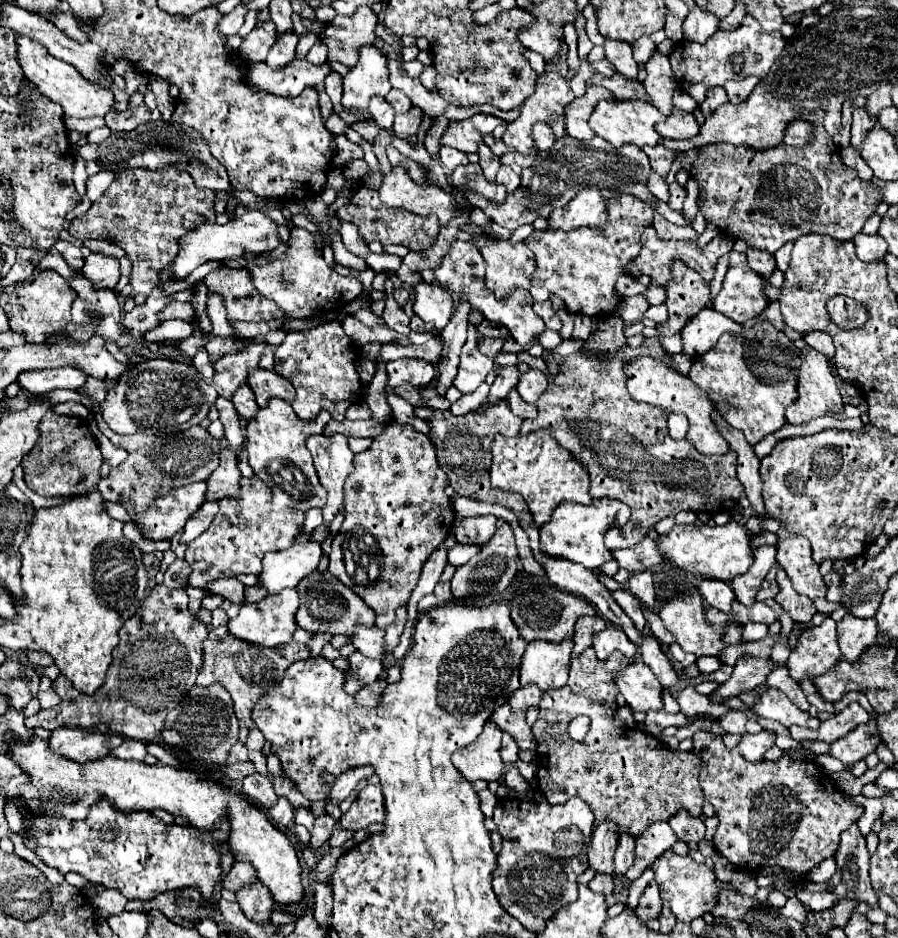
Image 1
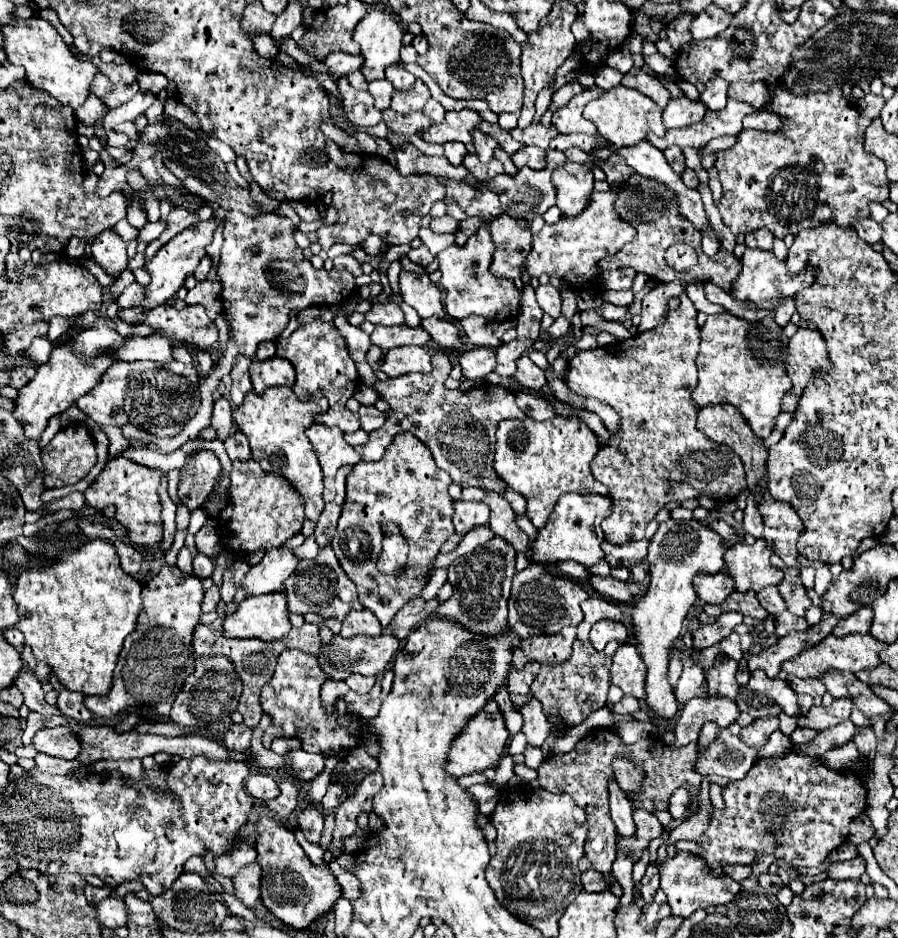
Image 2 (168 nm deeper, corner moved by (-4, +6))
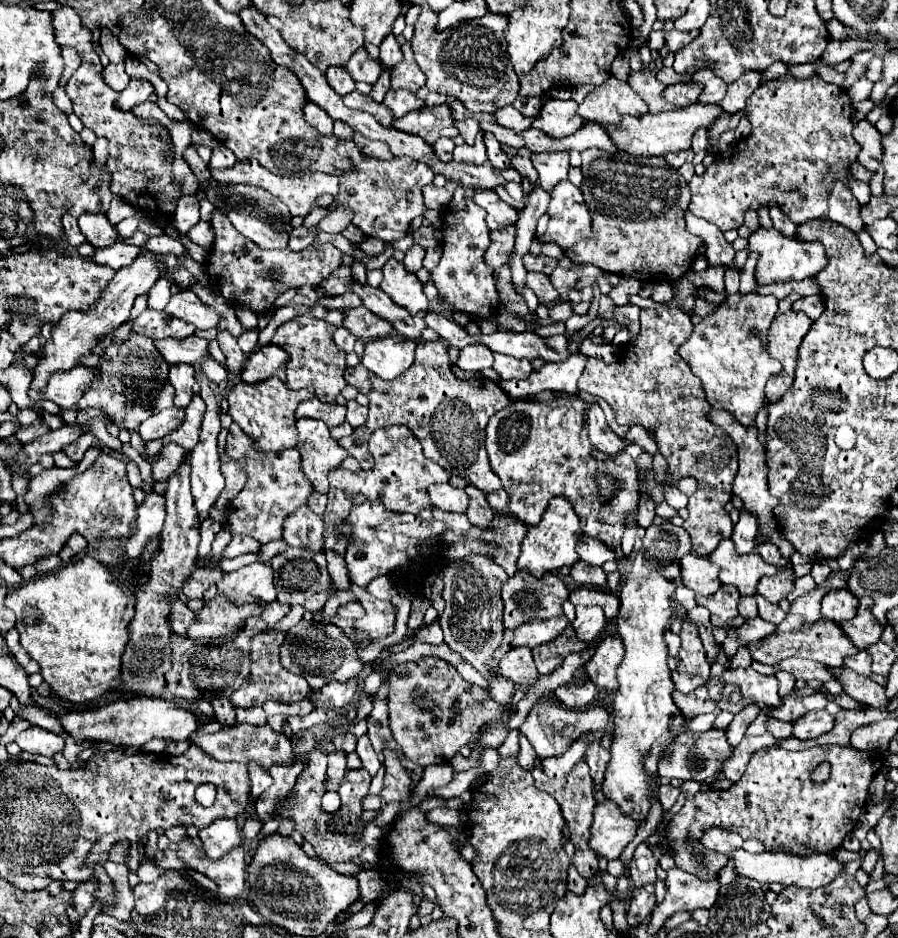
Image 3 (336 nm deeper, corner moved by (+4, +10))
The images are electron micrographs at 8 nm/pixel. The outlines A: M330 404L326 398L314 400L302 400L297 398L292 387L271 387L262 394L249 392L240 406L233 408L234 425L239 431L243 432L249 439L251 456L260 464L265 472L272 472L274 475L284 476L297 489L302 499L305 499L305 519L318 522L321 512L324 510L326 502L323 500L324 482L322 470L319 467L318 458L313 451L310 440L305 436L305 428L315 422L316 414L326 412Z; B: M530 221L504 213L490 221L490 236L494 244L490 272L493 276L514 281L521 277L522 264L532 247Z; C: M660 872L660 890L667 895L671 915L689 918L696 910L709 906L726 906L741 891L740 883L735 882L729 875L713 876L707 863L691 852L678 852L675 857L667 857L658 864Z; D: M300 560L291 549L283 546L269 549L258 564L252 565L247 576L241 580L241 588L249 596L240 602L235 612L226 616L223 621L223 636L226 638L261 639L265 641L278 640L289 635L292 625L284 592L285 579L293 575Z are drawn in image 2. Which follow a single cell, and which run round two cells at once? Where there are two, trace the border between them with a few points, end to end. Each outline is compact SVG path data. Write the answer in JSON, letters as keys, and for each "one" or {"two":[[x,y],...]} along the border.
{"A":"one","B":"one","C":"one","D":{"two":[[283,591],[266,593],[249,595]]}}

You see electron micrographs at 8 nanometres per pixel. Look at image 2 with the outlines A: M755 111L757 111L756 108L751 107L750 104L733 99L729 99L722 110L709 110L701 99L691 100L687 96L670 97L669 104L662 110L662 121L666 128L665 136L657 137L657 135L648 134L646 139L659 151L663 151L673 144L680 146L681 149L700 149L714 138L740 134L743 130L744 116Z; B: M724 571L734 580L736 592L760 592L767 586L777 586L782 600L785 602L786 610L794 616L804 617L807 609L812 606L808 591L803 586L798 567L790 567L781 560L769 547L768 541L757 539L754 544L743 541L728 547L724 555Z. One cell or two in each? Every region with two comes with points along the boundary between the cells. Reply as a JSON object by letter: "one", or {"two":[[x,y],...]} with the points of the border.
{"A":{"two":[[708,109],[697,123],[666,129]]},"B":{"two":[[774,553],[769,560],[783,573],[782,580],[777,586]]}}

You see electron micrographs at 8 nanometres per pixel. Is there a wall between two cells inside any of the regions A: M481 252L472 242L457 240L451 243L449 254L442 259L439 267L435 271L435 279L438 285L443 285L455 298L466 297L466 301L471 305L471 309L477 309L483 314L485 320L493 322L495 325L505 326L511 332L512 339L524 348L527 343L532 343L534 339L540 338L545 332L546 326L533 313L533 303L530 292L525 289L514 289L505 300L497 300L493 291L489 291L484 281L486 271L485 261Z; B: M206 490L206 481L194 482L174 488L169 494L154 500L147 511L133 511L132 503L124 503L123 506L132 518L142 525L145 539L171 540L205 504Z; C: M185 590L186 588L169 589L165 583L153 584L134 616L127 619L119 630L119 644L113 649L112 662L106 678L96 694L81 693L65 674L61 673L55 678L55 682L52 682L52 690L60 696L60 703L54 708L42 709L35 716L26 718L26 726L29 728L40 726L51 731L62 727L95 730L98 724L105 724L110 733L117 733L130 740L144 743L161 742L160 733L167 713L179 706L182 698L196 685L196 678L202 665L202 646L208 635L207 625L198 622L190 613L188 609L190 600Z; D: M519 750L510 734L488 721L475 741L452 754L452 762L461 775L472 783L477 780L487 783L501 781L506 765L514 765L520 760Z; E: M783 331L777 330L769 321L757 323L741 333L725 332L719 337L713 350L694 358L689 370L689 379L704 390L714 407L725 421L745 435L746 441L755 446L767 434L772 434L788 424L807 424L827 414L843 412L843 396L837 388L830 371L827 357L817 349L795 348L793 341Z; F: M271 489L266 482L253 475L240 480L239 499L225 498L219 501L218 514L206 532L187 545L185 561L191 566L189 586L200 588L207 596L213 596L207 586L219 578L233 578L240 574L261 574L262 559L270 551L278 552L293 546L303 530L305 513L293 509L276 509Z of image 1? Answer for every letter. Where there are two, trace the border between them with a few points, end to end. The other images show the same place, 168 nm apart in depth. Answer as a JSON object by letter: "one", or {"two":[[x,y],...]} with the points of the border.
{"A":"one","B":"one","C":"one","D":{"two":[[504,733],[501,737],[499,755],[505,765]]},"E":{"two":[[801,350],[801,362],[797,368],[797,396],[784,411],[786,421]]},"F":"one"}

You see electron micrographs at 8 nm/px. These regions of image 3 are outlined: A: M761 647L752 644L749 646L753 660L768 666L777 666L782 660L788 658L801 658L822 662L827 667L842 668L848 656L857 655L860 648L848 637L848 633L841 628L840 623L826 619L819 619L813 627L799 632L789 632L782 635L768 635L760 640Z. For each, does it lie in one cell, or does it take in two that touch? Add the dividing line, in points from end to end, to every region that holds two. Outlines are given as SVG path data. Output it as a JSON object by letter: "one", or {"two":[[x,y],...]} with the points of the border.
{"A":"one"}

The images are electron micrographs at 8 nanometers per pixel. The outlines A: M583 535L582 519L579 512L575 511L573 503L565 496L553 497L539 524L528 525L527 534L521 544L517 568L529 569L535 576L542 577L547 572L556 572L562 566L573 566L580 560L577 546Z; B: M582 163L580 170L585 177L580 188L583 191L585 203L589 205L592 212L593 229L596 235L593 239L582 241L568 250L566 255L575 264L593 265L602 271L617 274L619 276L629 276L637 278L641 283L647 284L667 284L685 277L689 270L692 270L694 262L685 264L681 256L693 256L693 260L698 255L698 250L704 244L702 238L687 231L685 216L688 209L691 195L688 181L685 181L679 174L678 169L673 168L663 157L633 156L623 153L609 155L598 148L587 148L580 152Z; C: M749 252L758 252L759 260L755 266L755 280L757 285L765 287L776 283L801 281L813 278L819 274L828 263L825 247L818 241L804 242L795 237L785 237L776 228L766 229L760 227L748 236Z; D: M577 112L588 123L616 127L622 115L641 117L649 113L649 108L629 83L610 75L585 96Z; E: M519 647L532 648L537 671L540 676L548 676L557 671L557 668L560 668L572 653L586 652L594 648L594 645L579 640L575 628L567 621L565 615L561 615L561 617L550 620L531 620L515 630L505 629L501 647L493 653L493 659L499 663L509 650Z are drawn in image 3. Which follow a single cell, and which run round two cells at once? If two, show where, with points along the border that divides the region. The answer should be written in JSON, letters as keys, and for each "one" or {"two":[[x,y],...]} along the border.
{"A":"one","B":"one","C":"one","D":"one","E":{"two":[[570,624],[554,639],[536,645],[532,649]]}}

